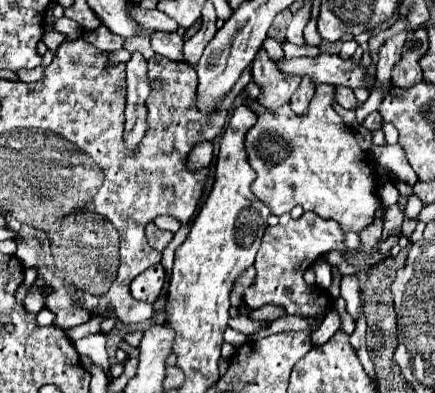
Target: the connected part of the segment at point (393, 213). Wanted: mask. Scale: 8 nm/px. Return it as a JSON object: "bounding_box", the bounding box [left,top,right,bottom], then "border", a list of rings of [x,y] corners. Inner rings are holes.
{"bounding_box":[382,205,404,239],"border":[[[397,205],[389,207],[389,209],[385,211],[385,215],[383,215],[382,239],[385,239],[389,236],[389,231],[391,231],[391,229],[395,229],[395,227],[399,227],[399,225],[402,225],[403,219],[404,214],[401,213],[401,209],[399,209]]]}

